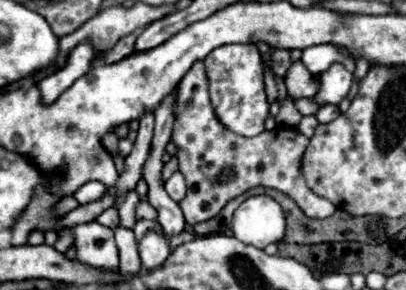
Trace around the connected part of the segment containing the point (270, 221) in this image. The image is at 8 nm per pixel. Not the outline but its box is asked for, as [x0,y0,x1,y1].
[232,195,286,249]

